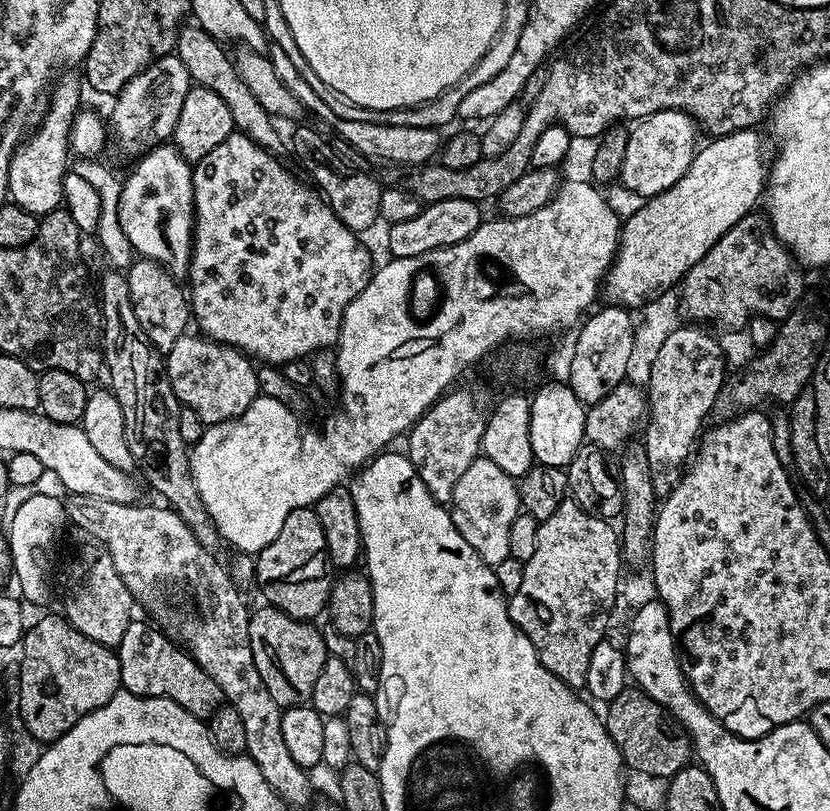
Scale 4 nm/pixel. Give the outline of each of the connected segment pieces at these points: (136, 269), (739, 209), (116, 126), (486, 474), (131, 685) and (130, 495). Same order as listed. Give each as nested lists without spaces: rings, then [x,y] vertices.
[[[133,259],[132,264],[126,269],[129,286],[129,300],[132,303],[134,315],[144,331],[147,343],[161,353],[168,353],[178,342],[180,336],[185,335],[184,328],[190,324],[190,300],[179,288],[177,277],[173,276],[163,264],[157,260]]]
[[[745,130],[709,139],[709,144],[693,155],[688,172],[678,178],[674,186],[645,199],[641,203],[644,205],[629,220],[623,221],[615,257],[602,280],[602,296],[604,292],[609,305],[631,310],[658,299],[664,292],[673,291],[674,286],[679,285],[719,242],[722,234],[749,215],[759,200],[761,203],[766,188],[766,160],[764,164],[760,157],[760,140],[756,134],[755,131]]]
[[[169,54],[155,60],[137,76],[130,78],[130,82],[126,82],[115,97],[112,124],[110,120],[111,135],[113,132],[117,142],[124,144],[126,151],[135,154],[143,153],[147,148],[161,147],[176,129],[178,114],[182,114],[182,102],[186,102],[189,87],[186,66],[177,55]]]
[[[483,458],[470,462],[466,474],[462,474],[462,478],[458,478],[458,486],[454,486],[450,511],[458,534],[474,546],[486,564],[494,566],[509,556],[510,522],[514,522],[522,509],[517,481],[508,476],[506,470],[498,470],[494,462]]]
[[[133,618],[126,626],[126,634],[122,634],[122,642],[118,645],[121,689],[135,696],[170,698],[191,716],[207,721],[225,703],[218,682],[214,682],[214,678],[210,678],[210,674],[206,674],[206,670],[202,670],[202,666],[198,666],[175,640],[148,624]]]
[[[20,409],[20,420],[12,424],[12,444],[16,444],[18,453],[33,454],[42,462],[45,471],[53,473],[71,495],[96,497],[119,504],[130,504],[137,499],[129,475],[110,466],[79,425],[54,422],[39,411]]]

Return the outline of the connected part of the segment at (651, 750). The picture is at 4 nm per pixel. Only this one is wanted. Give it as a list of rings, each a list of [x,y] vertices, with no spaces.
[[[621,687],[618,695],[607,701],[606,708],[608,713],[602,716],[604,728],[608,731],[608,737],[618,746],[620,757],[631,771],[670,778],[689,767],[694,753],[688,731],[668,709],[654,702],[654,698],[650,698],[641,688]]]

